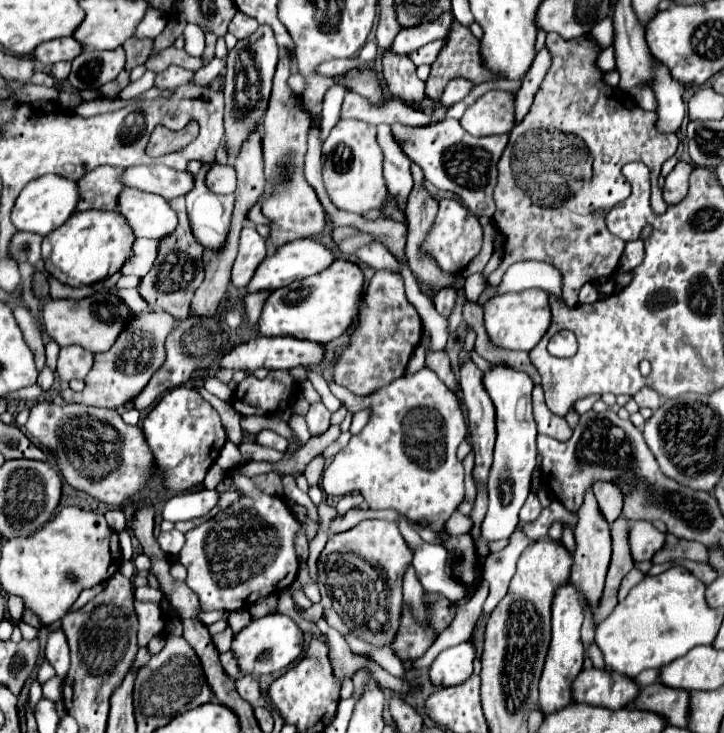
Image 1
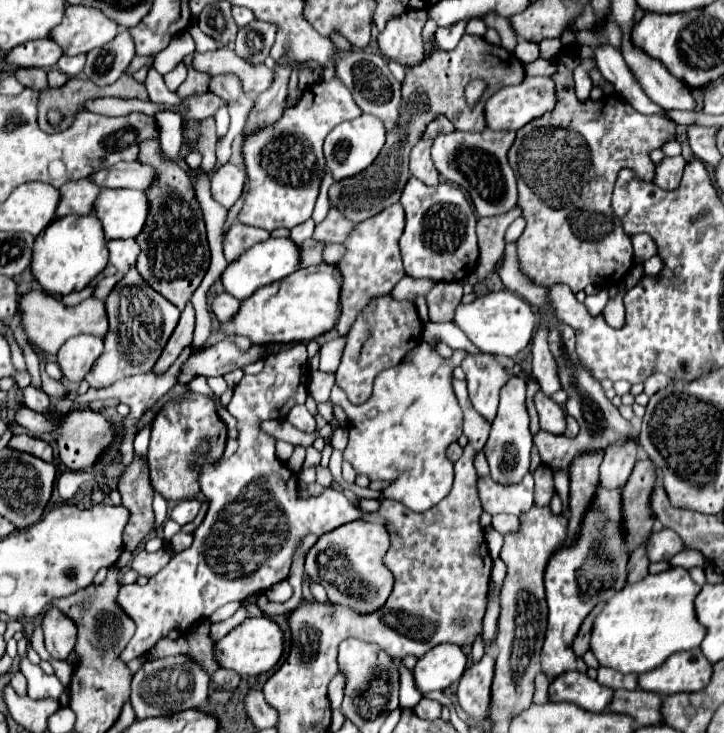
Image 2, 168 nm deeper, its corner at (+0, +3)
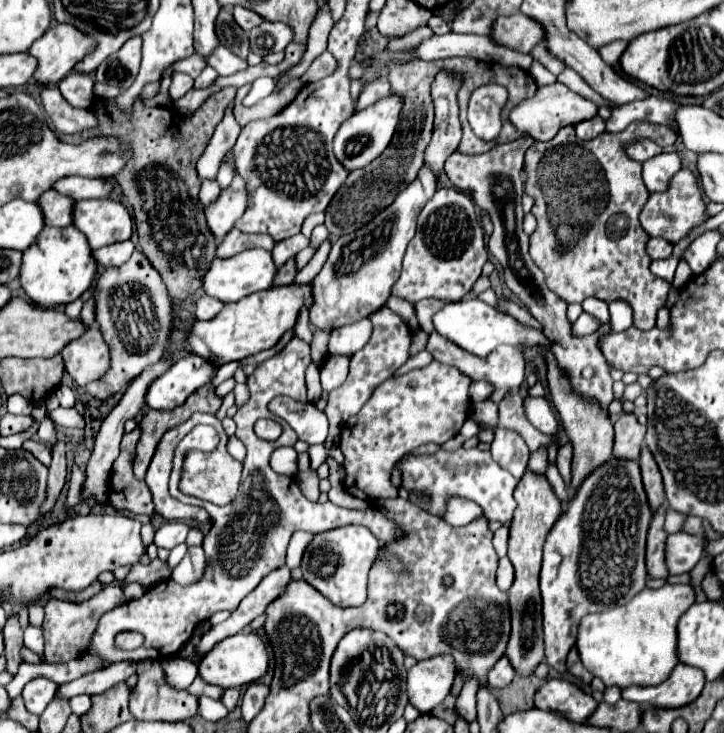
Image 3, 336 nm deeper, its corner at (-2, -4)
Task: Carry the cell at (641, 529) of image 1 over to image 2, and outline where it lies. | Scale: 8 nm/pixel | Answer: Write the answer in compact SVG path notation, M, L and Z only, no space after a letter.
M663 528L657 534L651 534L647 540L647 556L651 562L661 562L661 560L669 562L675 554L683 550L685 550L685 544L681 542L679 534L669 528Z

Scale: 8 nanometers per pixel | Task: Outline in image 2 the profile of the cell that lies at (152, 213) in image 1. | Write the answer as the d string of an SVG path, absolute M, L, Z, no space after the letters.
M101 190L93 214L103 226L107 240L135 238L147 218L149 202L141 190Z

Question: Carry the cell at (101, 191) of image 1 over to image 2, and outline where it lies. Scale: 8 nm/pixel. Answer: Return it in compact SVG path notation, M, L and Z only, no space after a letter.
M87 178L77 180L77 182L65 182L65 186L59 188L61 202L57 204L57 216L67 216L67 214L87 216L87 214L91 214L93 202L99 192L101 192L101 188L91 184Z

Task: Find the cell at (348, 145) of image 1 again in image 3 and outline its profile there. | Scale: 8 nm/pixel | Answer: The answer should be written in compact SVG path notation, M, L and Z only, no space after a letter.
M389 95L385 99L379 99L375 105L363 109L363 111L355 111L353 117L349 117L337 131L335 139L333 139L333 153L337 157L337 161L347 169L347 171L355 171L355 169L363 169L363 165L369 165L371 161L375 161L385 147L389 145L397 121L399 121L399 111L401 111L401 99L397 95Z

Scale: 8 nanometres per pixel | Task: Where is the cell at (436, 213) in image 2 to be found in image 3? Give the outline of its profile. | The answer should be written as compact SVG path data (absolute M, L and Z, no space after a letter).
M453 187L437 189L419 213L417 233L407 247L401 277L391 293L411 303L427 297L459 301L479 279L489 259L483 237L485 233L471 197Z

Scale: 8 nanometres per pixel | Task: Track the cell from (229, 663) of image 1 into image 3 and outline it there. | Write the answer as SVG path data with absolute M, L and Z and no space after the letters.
M225 689L223 691L223 695L221 695L221 703L231 711L231 709L235 709L235 705L237 705L237 701L239 701L239 689Z

